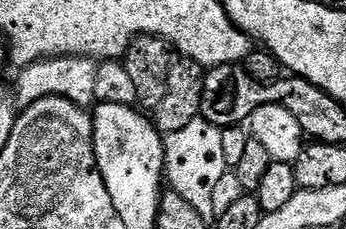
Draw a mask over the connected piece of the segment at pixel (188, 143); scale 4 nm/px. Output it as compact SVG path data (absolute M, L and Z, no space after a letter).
M196 119L175 133L166 134L163 141L163 167L165 181L174 192L187 200L192 207L206 206L213 191L224 180L223 172L229 169L223 154L223 134L216 125Z

